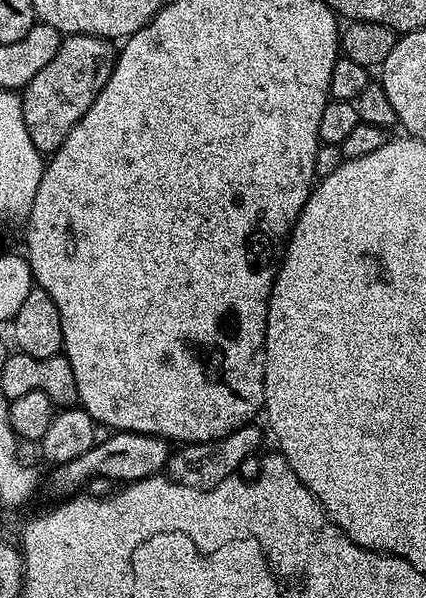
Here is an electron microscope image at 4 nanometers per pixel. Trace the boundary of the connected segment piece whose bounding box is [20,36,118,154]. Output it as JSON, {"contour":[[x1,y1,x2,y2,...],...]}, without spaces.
{"contour":[[64,36,58,46,58,54,50,58,50,62,22,90,20,105,22,106,22,118,26,118,26,130,30,133,30,142,41,154,51,154,57,152,66,142,66,134,74,130,76,123,94,106,98,94,102,94,102,86,110,78,110,74,116,68,116,58,118,52,109,41,103,36]]}

